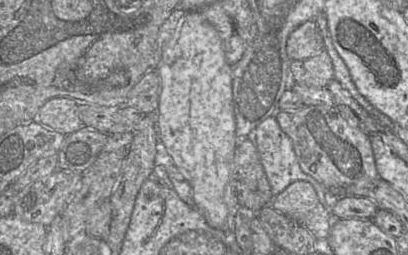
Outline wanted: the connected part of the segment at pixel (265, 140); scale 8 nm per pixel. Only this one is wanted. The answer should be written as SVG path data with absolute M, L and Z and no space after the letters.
M268 117L262 121L250 134L250 139L257 147L261 163L267 175L273 197L285 190L295 181L307 181L316 190L321 203L331 214L333 198L328 191L313 177L306 174L300 167L294 151L291 138L281 129L275 117Z

